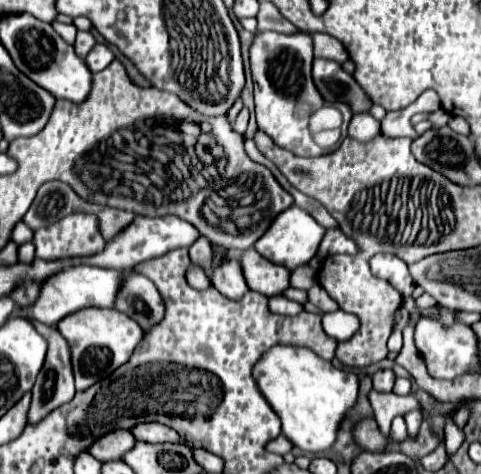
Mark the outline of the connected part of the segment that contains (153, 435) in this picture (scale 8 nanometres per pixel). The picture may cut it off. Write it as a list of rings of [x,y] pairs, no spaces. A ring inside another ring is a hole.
[[[143,424],[143,426],[135,426],[135,430],[131,430],[131,434],[137,438],[137,440],[143,440],[143,442],[179,442],[179,434],[163,424]]]

